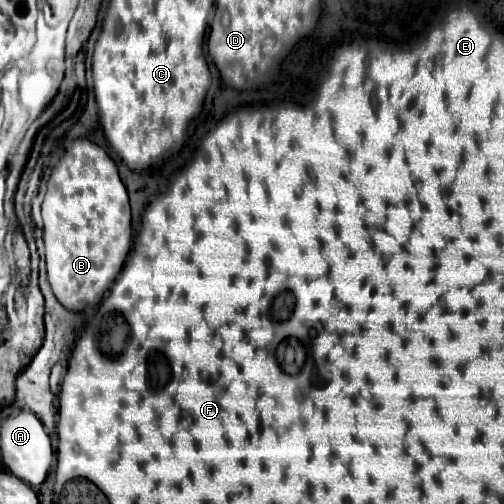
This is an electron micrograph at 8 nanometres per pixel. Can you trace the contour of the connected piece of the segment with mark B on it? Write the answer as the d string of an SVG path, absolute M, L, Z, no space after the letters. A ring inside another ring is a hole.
M77 138L55 166L43 200L47 278L57 300L73 312L99 304L119 274L133 239L127 190L109 154L87 138Z

